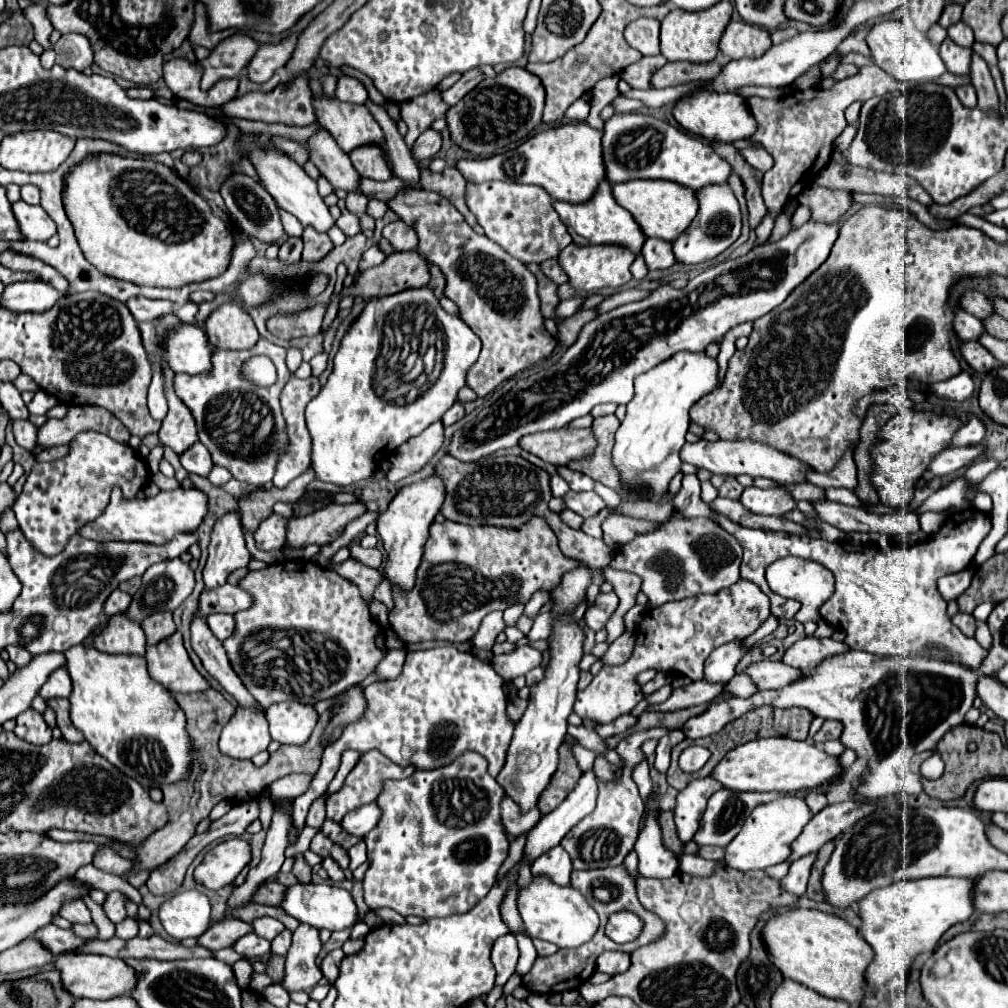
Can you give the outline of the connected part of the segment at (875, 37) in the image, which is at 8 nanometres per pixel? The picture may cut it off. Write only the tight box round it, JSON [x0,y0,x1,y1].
[867,20,947,82]

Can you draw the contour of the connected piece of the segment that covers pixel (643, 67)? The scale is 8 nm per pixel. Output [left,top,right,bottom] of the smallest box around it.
[621,56,667,90]

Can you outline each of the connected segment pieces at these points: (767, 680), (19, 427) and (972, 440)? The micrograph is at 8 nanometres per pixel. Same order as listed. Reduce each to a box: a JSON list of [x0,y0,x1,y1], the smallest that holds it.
[[745,658,801,690],[13,420,37,452],[949,416,985,448]]

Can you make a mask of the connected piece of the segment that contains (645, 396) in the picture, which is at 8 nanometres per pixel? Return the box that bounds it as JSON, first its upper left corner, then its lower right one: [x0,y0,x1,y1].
[613,350,721,494]

